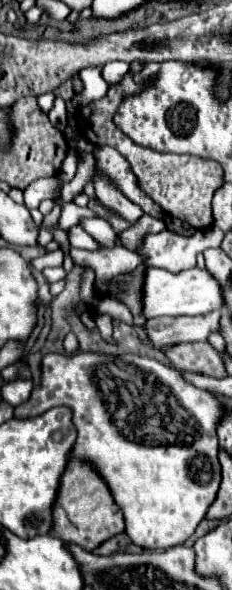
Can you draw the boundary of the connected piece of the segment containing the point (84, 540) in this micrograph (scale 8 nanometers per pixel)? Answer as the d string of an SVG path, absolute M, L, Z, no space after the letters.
M70 459L62 477L56 503L52 507L52 535L60 537L64 543L80 545L86 551L94 551L100 543L124 531L124 519L104 481L92 467L82 461Z

